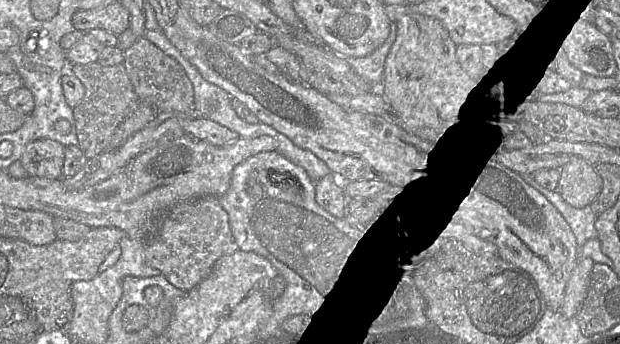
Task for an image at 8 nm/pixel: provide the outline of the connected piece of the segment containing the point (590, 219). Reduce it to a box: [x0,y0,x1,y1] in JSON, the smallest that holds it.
[521,173,598,248]

